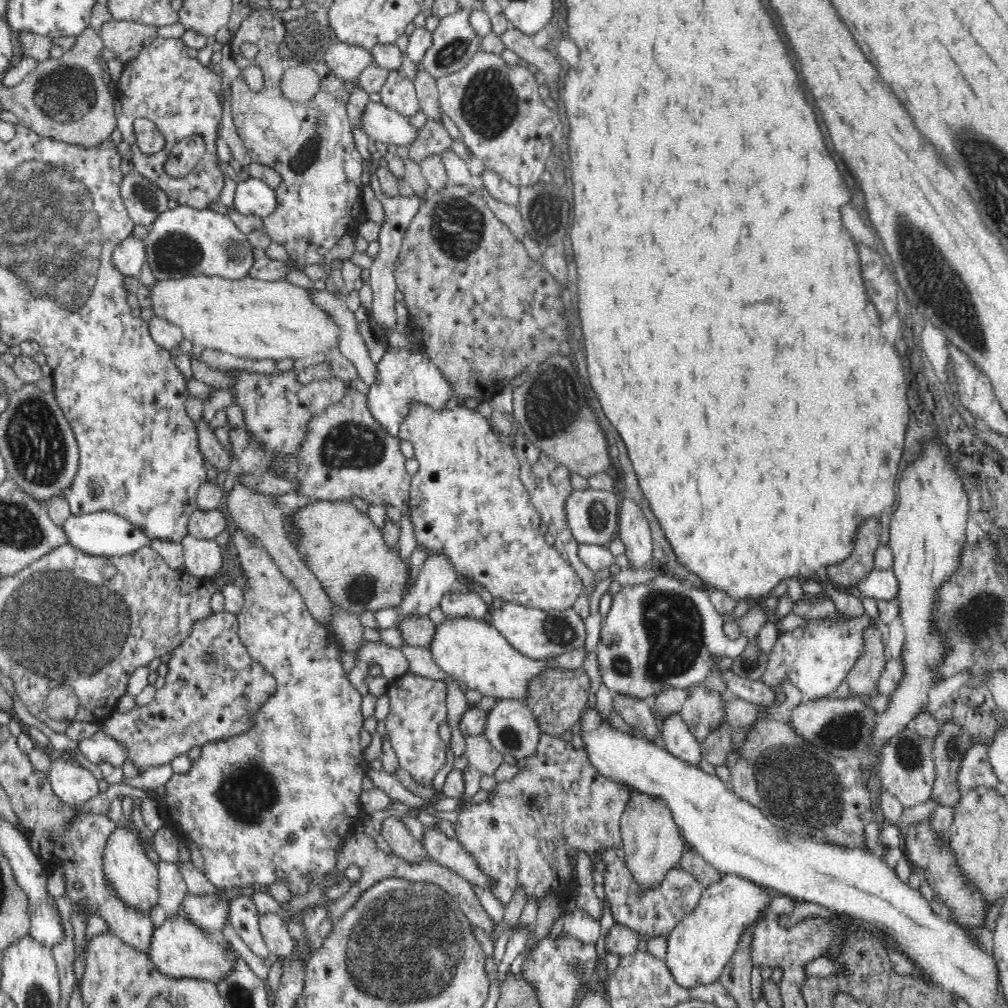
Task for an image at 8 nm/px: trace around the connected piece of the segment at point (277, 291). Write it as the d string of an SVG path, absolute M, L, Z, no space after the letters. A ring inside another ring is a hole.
M201 275L172 281L156 281L156 284L150 290L150 295L155 316L166 319L168 322L176 325L183 332L183 337L191 343L201 344L205 348L216 348L216 350L221 350L222 352L242 358L256 358L260 360L266 358L266 360L275 360L277 362L286 358L291 358L298 365L301 365L312 360L313 357L318 356L318 354L328 355L330 350L334 350L336 346L339 346L340 331L338 331L338 325L336 325L333 316L321 310L318 304L314 304L308 291L304 290L304 288L299 288L299 286L287 280L266 281L249 276L240 280L228 280L218 276Z

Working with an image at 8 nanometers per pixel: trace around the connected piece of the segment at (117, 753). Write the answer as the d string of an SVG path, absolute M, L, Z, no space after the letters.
M100 729L94 736L82 740L78 747L82 755L94 764L110 762L112 766L120 769L122 764L129 760L127 748Z

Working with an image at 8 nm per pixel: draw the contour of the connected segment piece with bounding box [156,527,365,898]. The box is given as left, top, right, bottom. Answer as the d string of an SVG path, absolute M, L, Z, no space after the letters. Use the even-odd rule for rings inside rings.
M234 527L231 537L237 550L238 565L242 567L244 577L246 577L246 585L243 588L245 592L243 608L237 614L238 634L252 660L259 662L259 665L275 678L277 690L257 712L255 726L249 732L238 737L207 743L202 747L200 758L192 762L191 770L187 774L174 773L172 779L166 784L166 794L158 796L156 800L165 802L168 812L171 812L168 814L168 818L173 822L175 817L176 826L180 827L185 835L198 844L205 862L203 873L216 887L228 890L234 886L246 887L248 884L253 885L256 882L268 886L274 884L276 880L284 880L293 898L296 898L308 892L310 879L315 877L324 879L327 876L333 876L335 871L340 868L336 861L339 847L342 845L342 838L346 836L346 832L350 830L350 823L360 812L362 779L365 776L364 766L362 766L362 762L364 762L363 749L360 747L360 732L363 730L363 721L365 720L361 714L362 695L358 693L357 688L354 688L352 680L347 677L348 672L344 671L342 667L340 660L342 650L330 627L324 626L309 613L301 594L297 592L296 587L288 578L282 576L268 552L253 538L253 534L249 534L246 530Z

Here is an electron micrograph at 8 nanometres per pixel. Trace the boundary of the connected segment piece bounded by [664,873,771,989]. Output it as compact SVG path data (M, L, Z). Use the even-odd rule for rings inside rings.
M723 874L722 880L703 888L698 906L690 915L686 915L667 935L665 963L676 984L684 989L697 988L713 984L719 980L724 967L736 950L740 935L746 927L758 923L757 918L769 908L770 895L766 888L758 886L749 880L744 880L735 874Z

